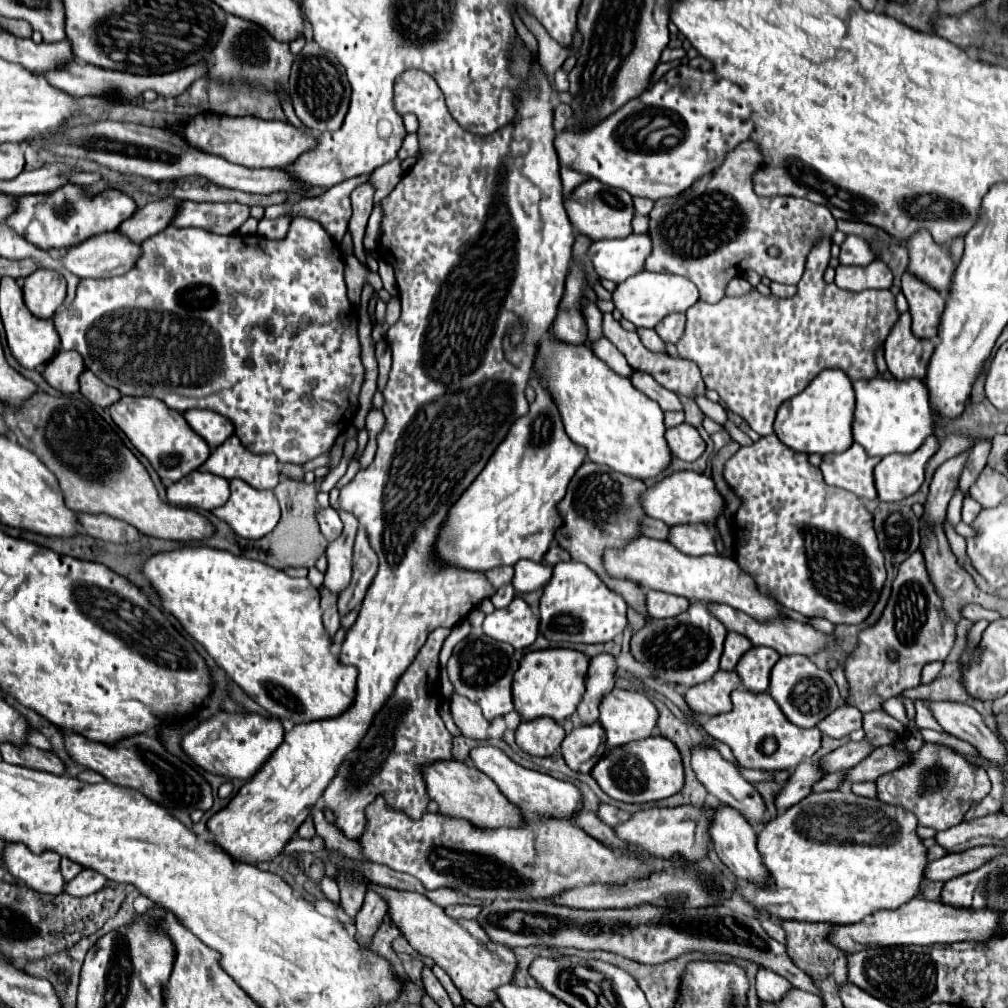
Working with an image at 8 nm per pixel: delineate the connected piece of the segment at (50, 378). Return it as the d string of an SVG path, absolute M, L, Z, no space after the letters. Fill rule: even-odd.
M59 350L51 362L47 362L45 370L43 370L43 378L47 380L49 386L53 386L59 392L71 394L79 390L79 374L85 370L83 358L77 352L67 352L67 350Z

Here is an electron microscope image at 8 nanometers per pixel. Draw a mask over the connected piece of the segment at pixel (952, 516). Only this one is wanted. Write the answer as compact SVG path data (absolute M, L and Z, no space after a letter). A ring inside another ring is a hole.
M955 490L955 496L949 502L947 508L947 522L955 528L961 522L961 504L963 504L963 494L959 490Z

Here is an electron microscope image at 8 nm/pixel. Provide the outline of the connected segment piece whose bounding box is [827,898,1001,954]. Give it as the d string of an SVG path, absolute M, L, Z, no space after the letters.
M915 898L895 910L877 910L875 914L869 914L867 920L861 922L847 924L847 926L831 926L829 930L831 934L827 936L827 940L845 954L855 954L875 946L901 946L901 944L931 946L931 944L951 944L963 940L983 942L989 940L993 932L997 932L999 916L1001 912L993 912L993 910L963 910L935 900Z

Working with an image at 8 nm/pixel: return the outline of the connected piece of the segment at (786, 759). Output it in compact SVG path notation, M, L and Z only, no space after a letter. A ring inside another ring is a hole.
M737 688L731 694L731 702L733 702L731 712L711 716L709 720L705 720L703 728L707 730L709 736L721 740L731 748L739 766L765 770L765 772L787 770L787 768L795 768L803 760L809 760L819 750L821 746L819 728L799 728L791 724L777 706L777 702L767 692L751 694L745 688ZM769 742L773 744L771 748L767 748Z

